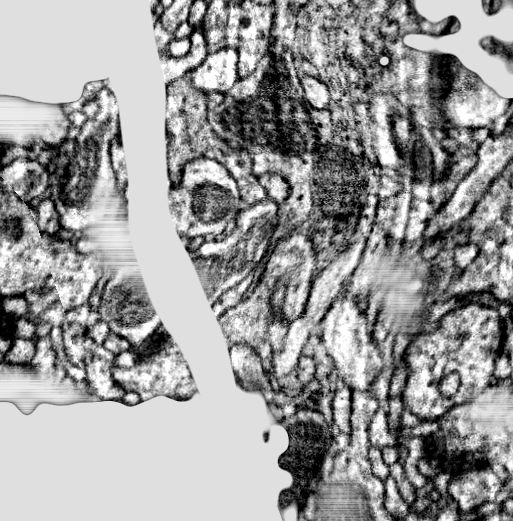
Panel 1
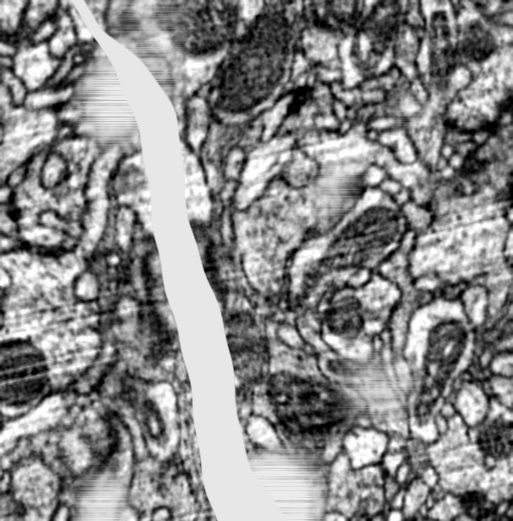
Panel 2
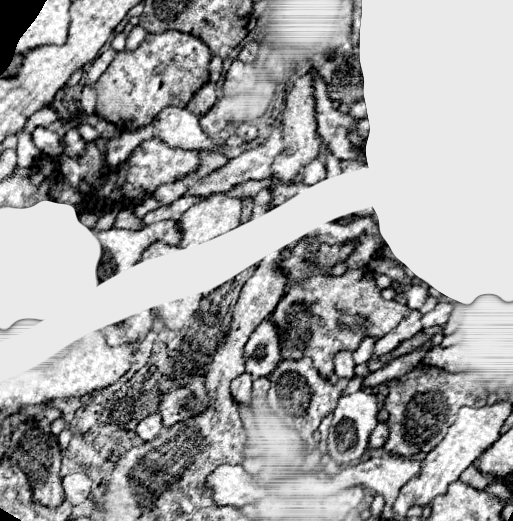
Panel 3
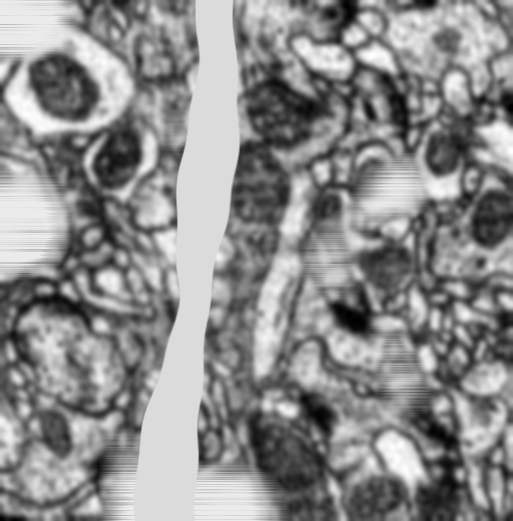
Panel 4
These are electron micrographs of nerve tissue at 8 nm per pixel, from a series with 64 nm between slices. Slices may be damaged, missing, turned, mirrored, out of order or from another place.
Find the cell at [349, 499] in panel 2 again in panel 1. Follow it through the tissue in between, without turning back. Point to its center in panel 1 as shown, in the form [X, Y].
[247, 27]

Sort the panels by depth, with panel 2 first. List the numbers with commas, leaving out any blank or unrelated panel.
2, 1, 4, 3

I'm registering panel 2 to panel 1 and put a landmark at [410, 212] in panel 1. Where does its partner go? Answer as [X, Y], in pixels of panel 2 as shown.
[137, 329]

